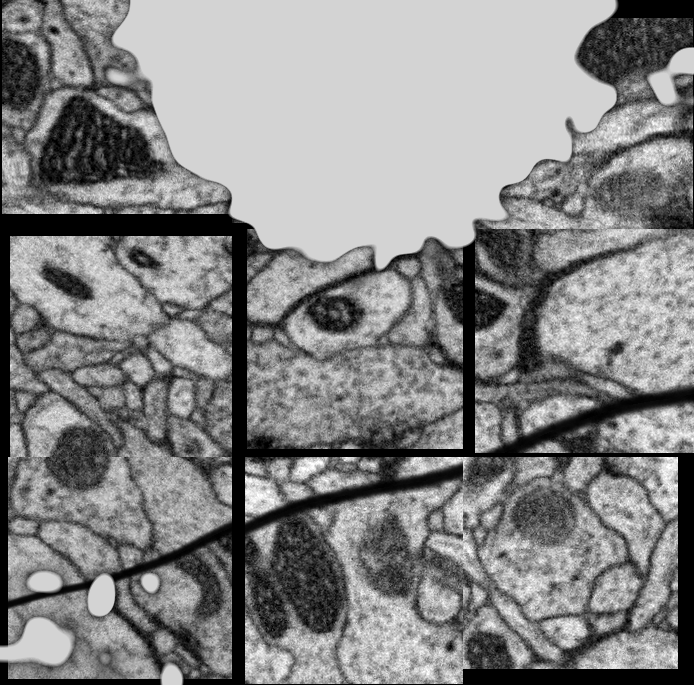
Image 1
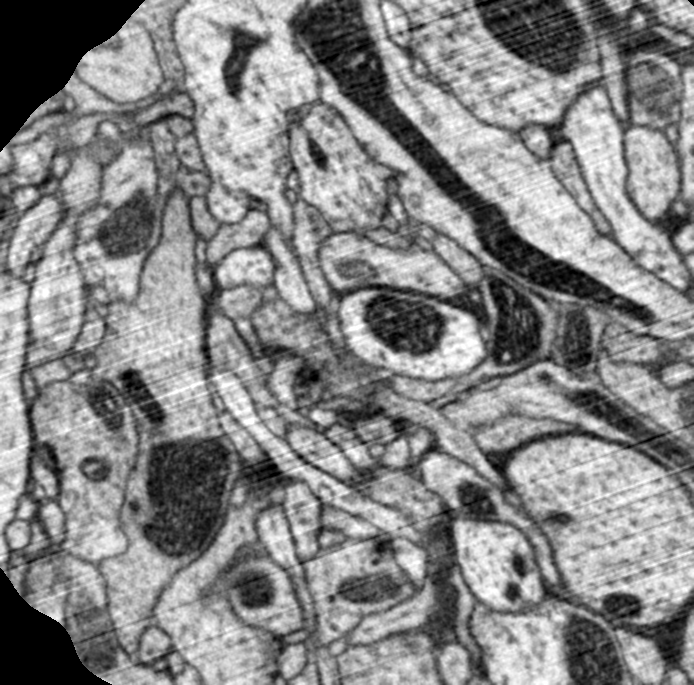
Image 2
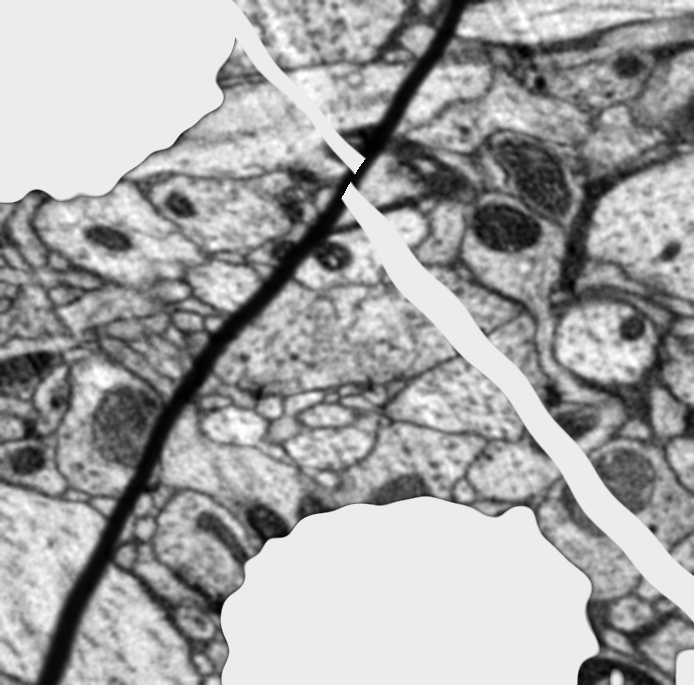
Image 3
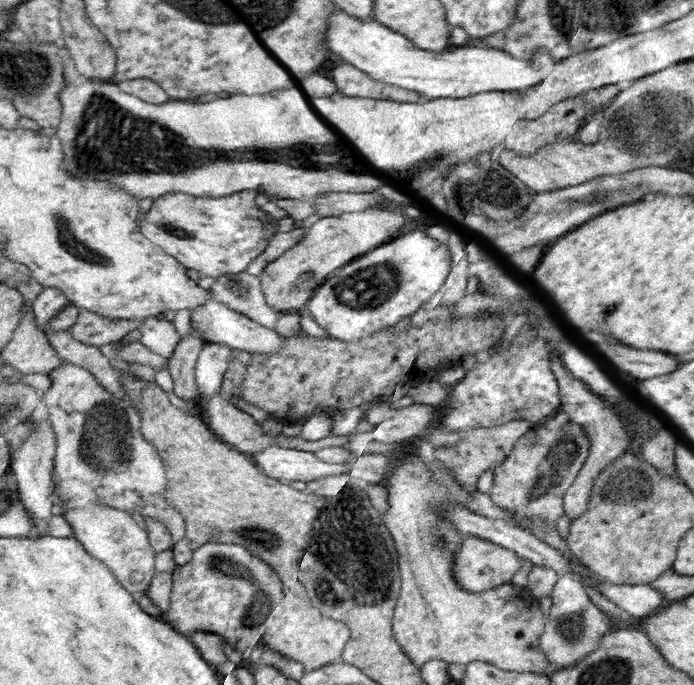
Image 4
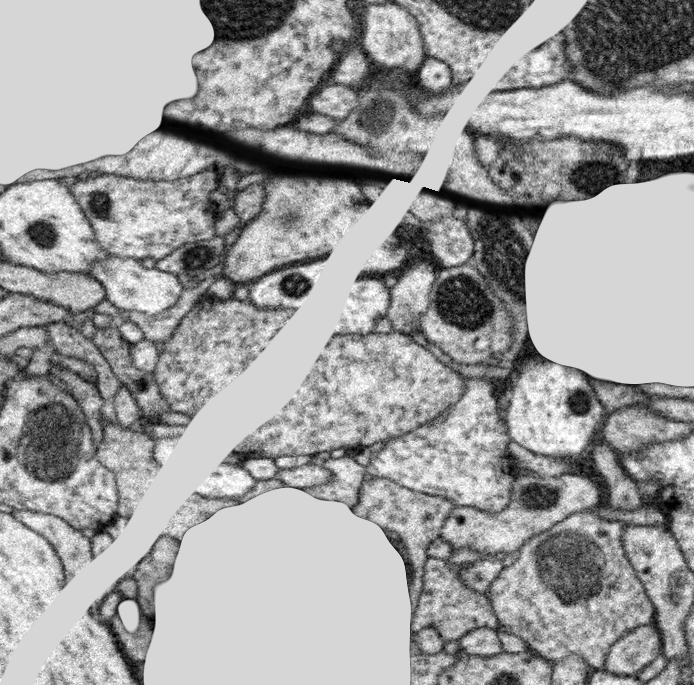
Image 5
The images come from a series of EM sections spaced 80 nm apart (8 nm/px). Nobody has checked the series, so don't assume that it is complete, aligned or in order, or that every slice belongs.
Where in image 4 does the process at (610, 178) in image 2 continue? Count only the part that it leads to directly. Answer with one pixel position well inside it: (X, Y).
(463, 72)

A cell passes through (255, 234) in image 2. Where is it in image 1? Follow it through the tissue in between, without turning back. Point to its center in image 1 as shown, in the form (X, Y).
(157, 408)

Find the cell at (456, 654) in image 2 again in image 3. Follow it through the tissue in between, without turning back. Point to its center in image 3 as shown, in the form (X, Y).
(668, 418)

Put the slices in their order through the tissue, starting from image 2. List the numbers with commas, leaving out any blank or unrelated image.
2, 4, 1, 3, 5

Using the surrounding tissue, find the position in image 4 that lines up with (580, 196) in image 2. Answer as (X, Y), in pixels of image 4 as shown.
(382, 91)

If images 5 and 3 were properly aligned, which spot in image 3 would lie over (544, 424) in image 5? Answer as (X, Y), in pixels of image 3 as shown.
(590, 345)

